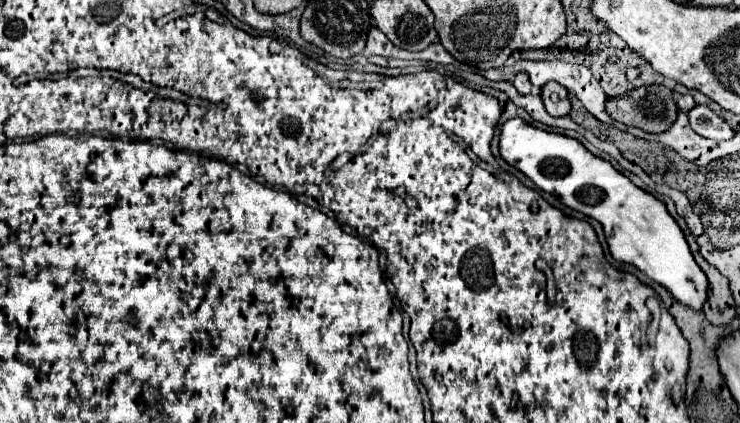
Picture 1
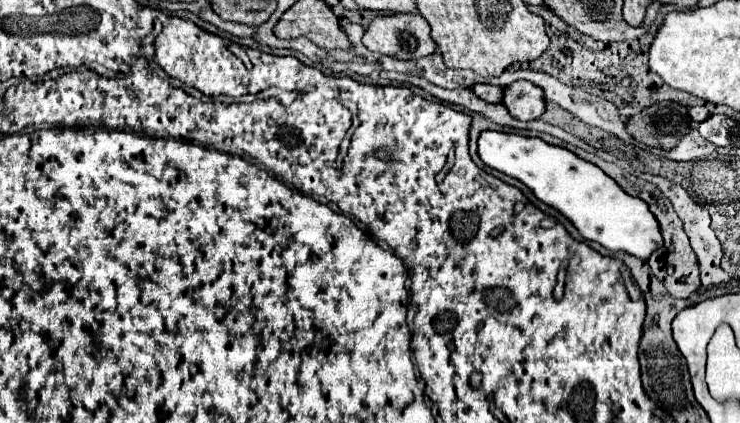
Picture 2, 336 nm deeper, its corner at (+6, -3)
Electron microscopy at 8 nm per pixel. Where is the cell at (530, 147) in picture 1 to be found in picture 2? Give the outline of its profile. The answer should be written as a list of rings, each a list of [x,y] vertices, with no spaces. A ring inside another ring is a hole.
[[[483,131],[479,135],[479,157],[491,169],[497,169],[525,183],[539,201],[557,209],[565,219],[569,219],[575,225],[575,229],[581,233],[581,237],[587,241],[595,241],[609,251],[631,253],[645,261],[655,249],[661,247],[661,231],[659,231],[657,219],[649,211],[649,205],[645,205],[645,201],[641,201],[639,197],[631,197],[625,191],[621,191],[621,187],[613,179],[609,179],[597,165],[585,159],[579,159],[569,149],[549,145],[539,137],[523,137],[515,133],[503,133],[503,131]]]

